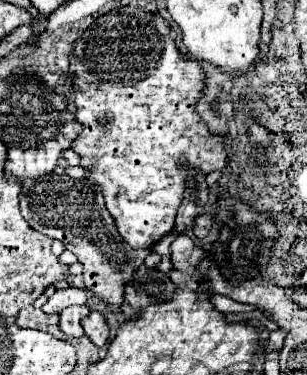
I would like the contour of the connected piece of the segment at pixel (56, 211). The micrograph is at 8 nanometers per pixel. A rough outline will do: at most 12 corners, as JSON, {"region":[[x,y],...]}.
{"region":[[51,172],[23,180],[31,228],[83,264],[111,310],[151,248],[115,230],[101,188]]}

